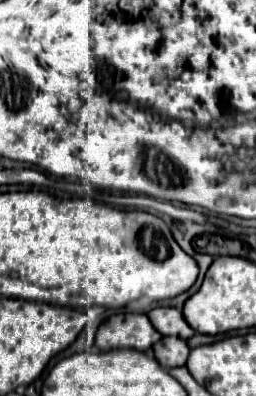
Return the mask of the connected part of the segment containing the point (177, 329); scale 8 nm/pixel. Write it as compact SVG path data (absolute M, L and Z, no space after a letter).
M153 308L149 314L149 320L151 324L155 326L155 330L163 336L177 336L177 338L183 338L183 340L189 340L195 332L191 326L187 326L181 310L177 308Z

